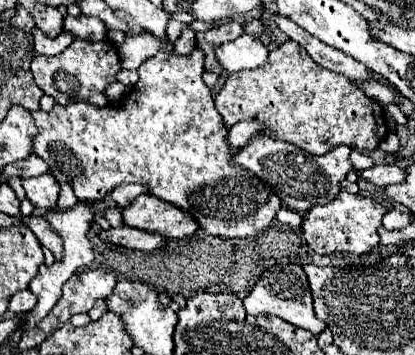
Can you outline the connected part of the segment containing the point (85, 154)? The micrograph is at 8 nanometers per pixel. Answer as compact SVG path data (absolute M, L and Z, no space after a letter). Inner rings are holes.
M165 43L165 47L151 59L147 59L141 67L139 67L139 81L127 91L127 95L115 103L115 105L107 105L107 107L95 107L91 103L85 103L85 101L79 101L79 103L71 103L71 105L55 105L51 111L31 111L33 119L35 119L35 127L37 127L37 135L33 139L33 153L37 157L41 157L47 165L49 165L49 173L55 177L57 183L71 183L77 199L81 201L103 201L117 185L121 183L143 183L147 185L149 193L191 213L193 219L197 221L197 225L201 229L205 229L209 235L219 235L219 237L253 237L257 235L259 231L267 229L269 223L273 221L275 213L281 209L281 199L263 183L259 181L251 171L239 167L239 165L233 165L233 155L239 153L241 149L233 149L229 147L227 143L227 127L221 119L221 115L217 113L215 105L213 105L213 97L211 97L211 91L209 87L203 83L201 75L203 75L203 51L201 49L193 49L191 55L185 55L185 57L179 57L179 55L173 55L171 53L171 43Z

